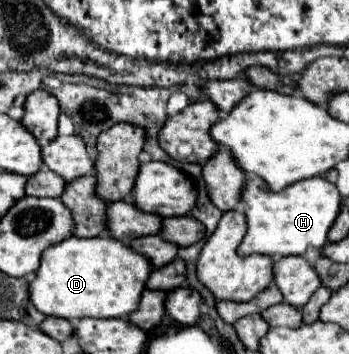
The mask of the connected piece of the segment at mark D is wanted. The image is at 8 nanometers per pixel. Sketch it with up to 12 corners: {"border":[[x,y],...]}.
{"border":[[112,236],[42,254],[30,300],[72,323],[138,310],[154,266]]}

